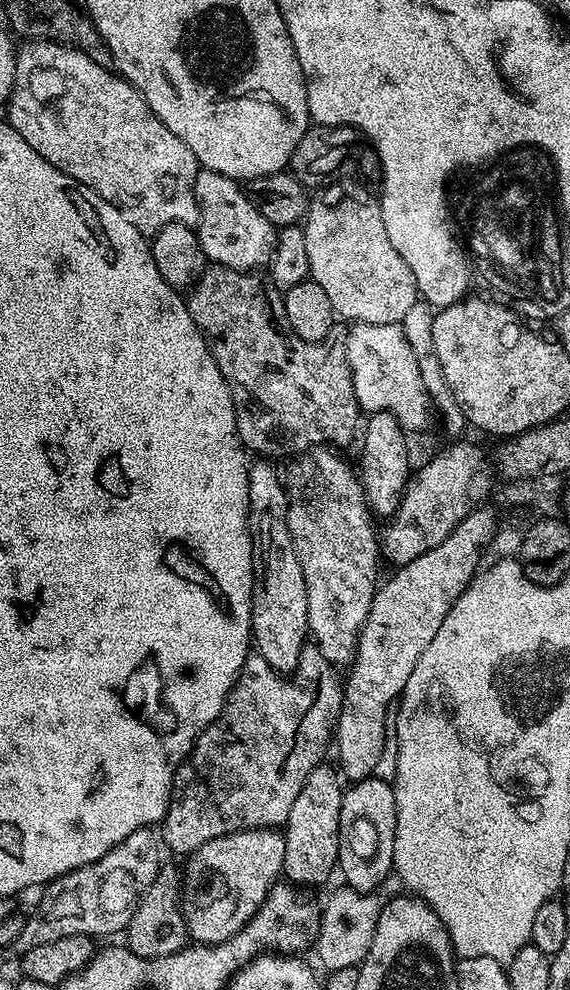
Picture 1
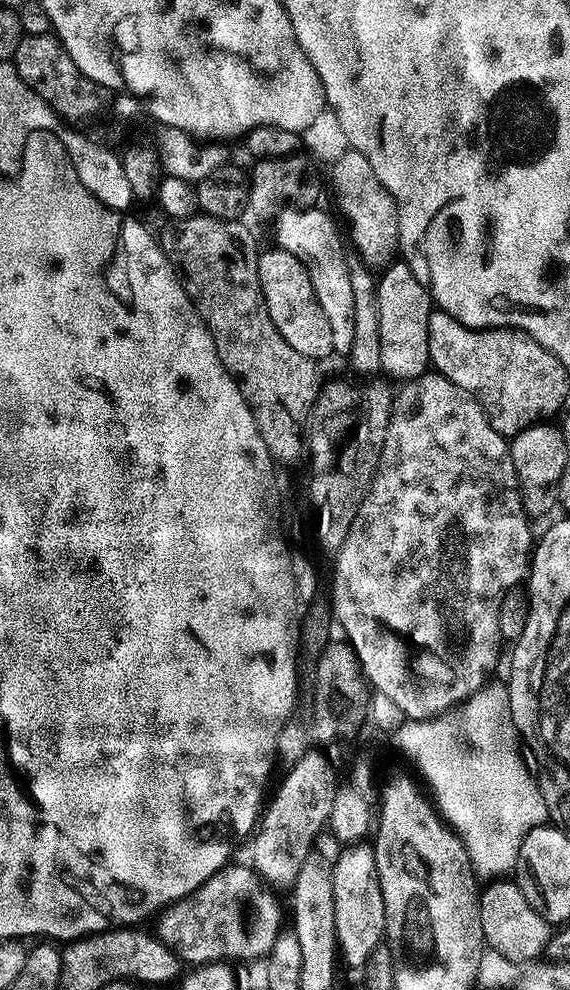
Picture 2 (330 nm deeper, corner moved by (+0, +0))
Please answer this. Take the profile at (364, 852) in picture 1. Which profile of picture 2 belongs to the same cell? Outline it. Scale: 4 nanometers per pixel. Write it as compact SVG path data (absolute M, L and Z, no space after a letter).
M361 842L345 847L344 853L330 864L338 956L356 970L363 969L370 954L375 948L381 947L384 940L384 903L376 877L376 853L366 845Z

